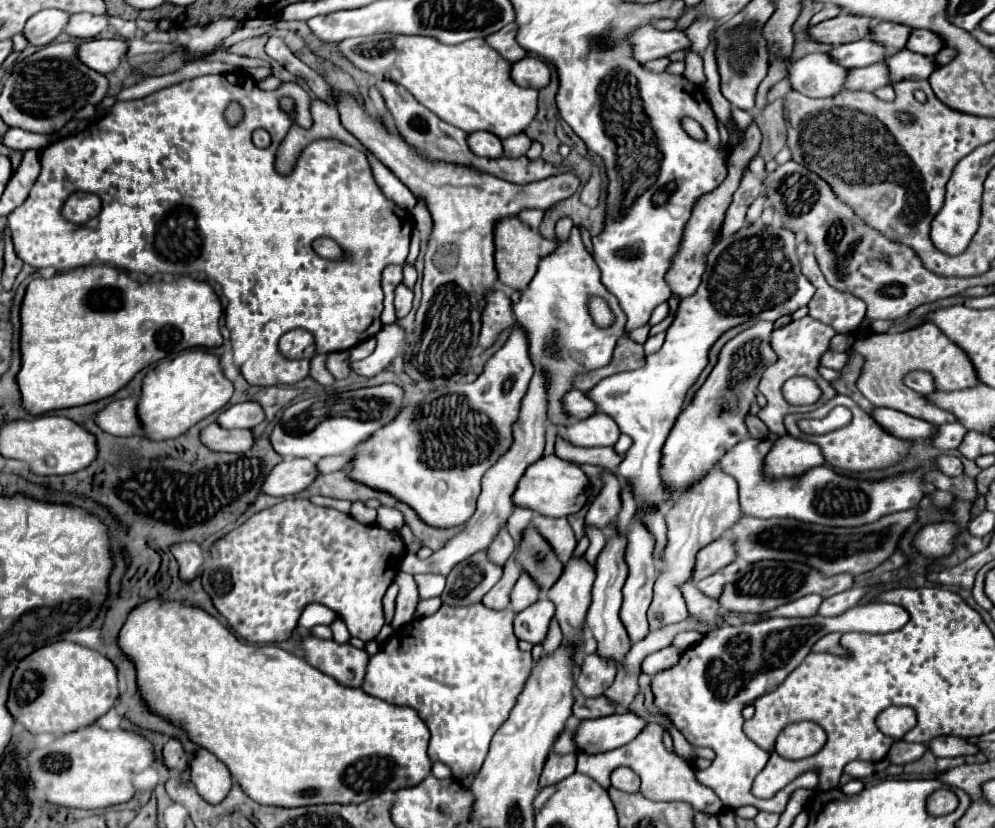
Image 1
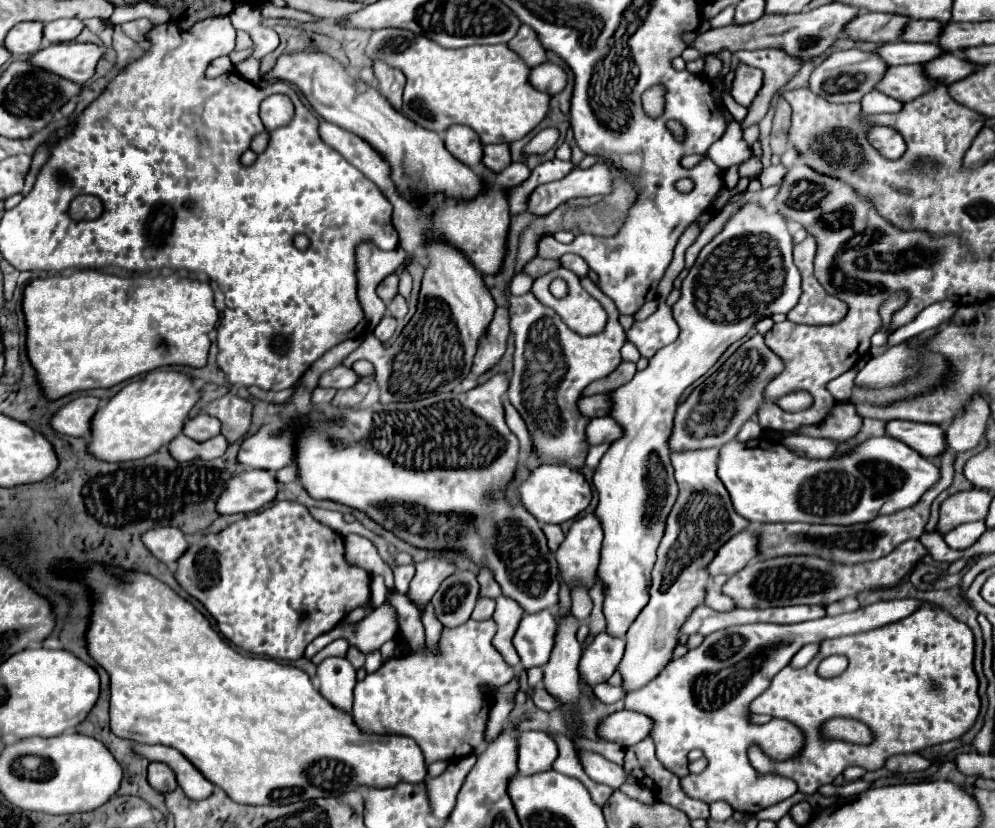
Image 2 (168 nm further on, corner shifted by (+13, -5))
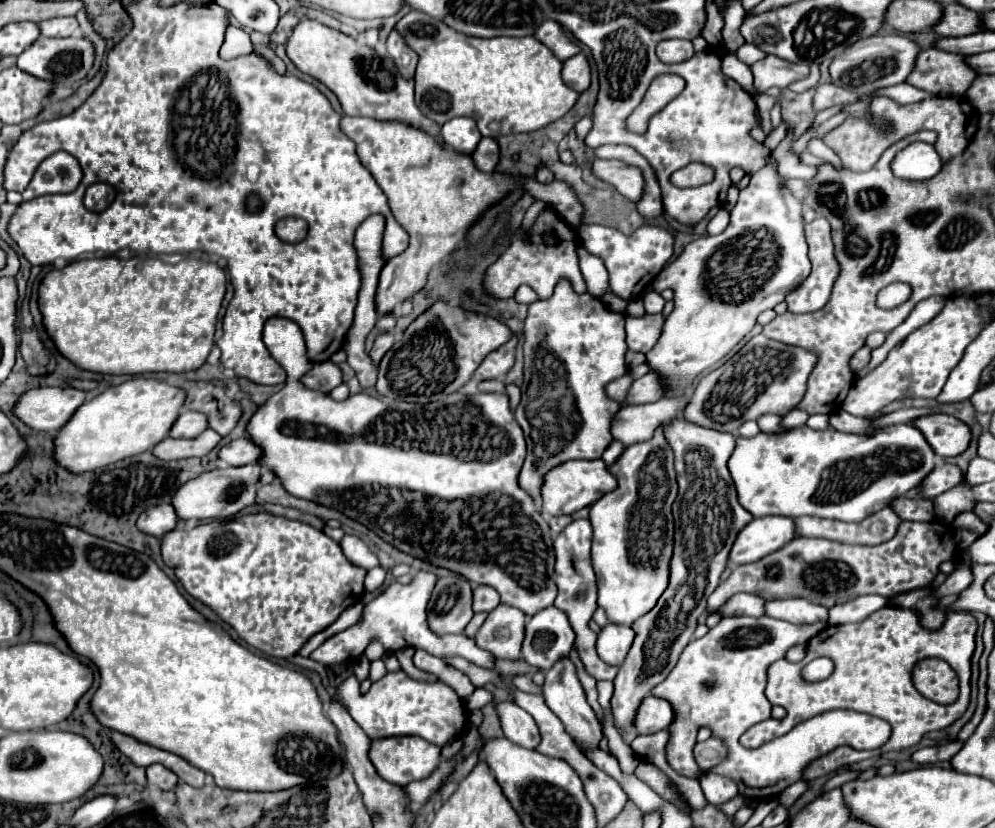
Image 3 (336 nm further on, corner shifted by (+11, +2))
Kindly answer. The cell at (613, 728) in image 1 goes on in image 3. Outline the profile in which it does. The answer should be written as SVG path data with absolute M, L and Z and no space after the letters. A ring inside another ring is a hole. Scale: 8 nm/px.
M648 695L638 709L634 725L640 735L646 735L646 733L656 733L656 731L668 729L672 721L674 721L672 705L660 697Z

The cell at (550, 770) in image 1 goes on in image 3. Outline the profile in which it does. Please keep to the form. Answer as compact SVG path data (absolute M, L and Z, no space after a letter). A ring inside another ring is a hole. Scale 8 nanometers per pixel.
M514 701L496 703L496 713L498 713L504 735L512 743L522 745L526 749L536 749L536 745L540 741L540 733L538 733L538 725L530 717L530 713L526 713Z

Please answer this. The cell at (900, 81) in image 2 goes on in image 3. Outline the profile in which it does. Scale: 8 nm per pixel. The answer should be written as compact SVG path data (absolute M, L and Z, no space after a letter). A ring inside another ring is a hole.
M936 47L926 49L918 55L916 67L908 77L908 83L932 95L962 97L978 75L964 59L966 55L962 53L948 53Z

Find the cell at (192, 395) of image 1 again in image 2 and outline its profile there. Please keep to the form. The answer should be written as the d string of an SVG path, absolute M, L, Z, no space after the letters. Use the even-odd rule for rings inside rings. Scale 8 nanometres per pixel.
M152 370L126 384L106 406L100 408L100 412L96 412L88 450L100 460L136 460L150 456L182 432L184 422L200 396L200 390L184 372Z

